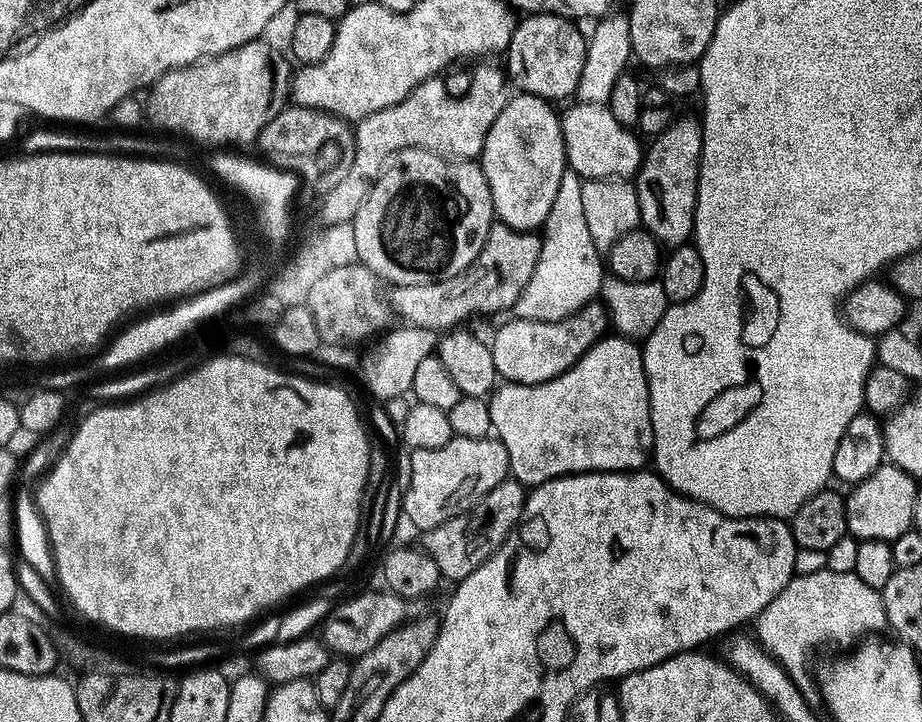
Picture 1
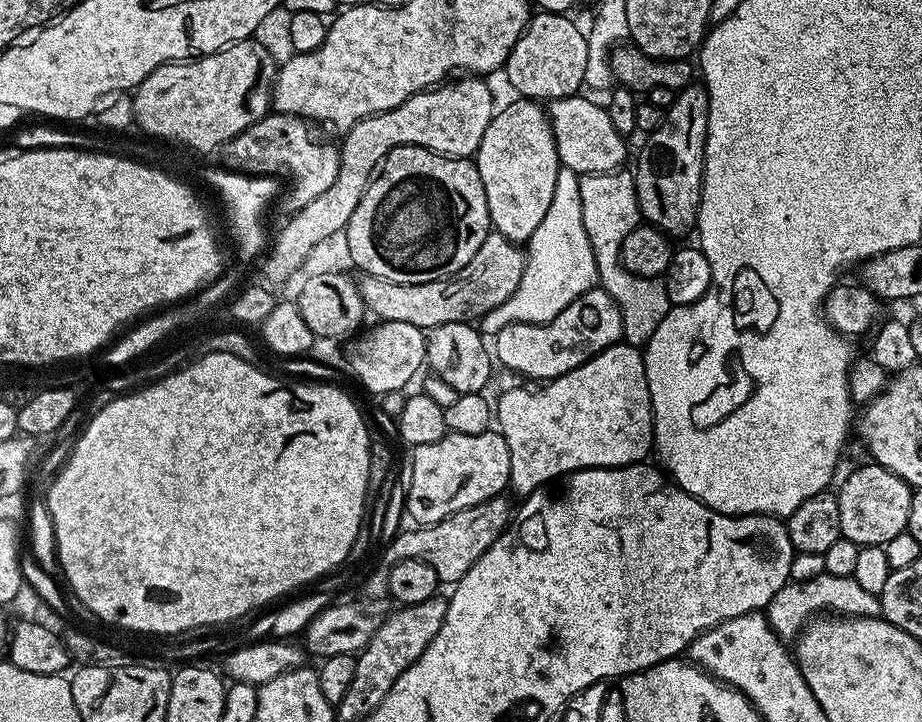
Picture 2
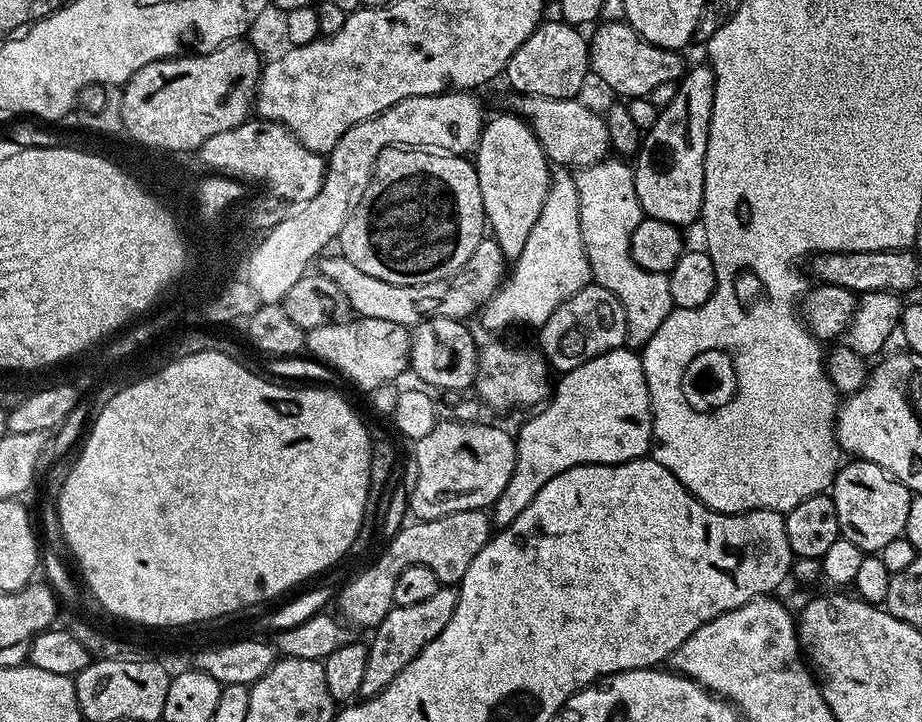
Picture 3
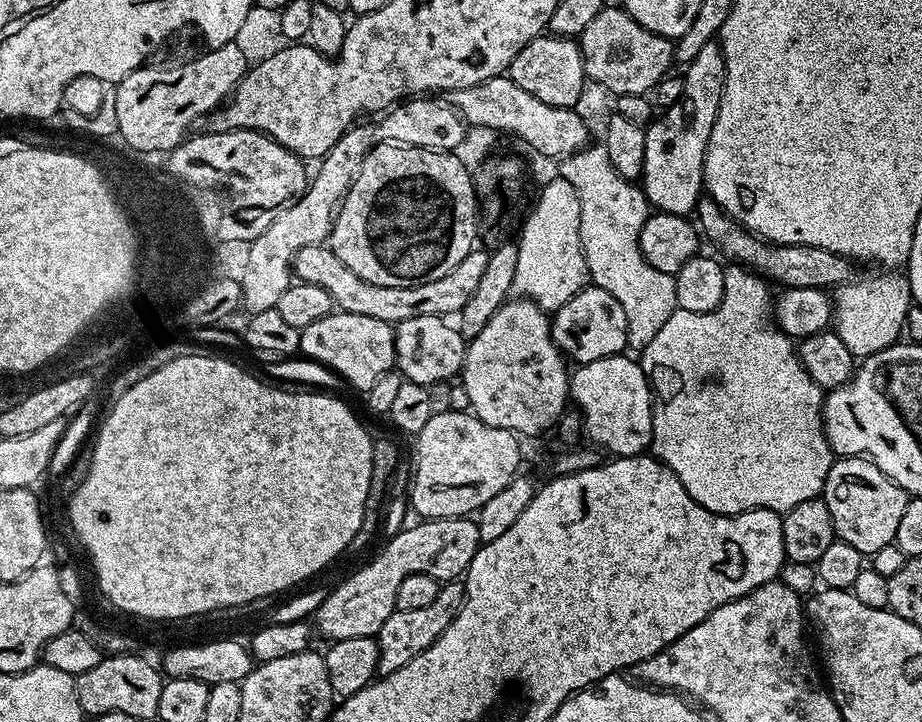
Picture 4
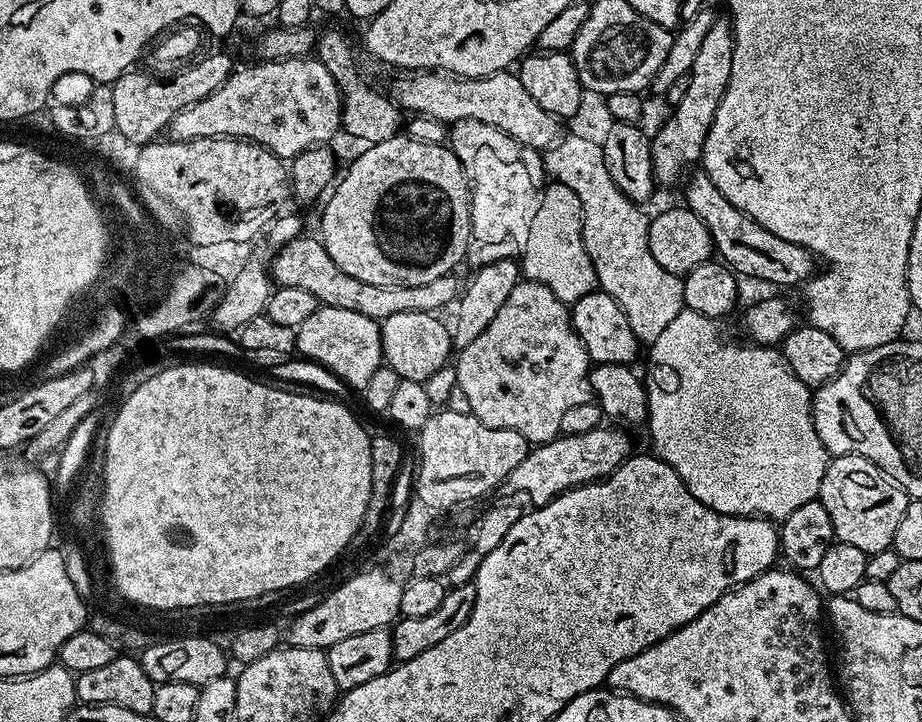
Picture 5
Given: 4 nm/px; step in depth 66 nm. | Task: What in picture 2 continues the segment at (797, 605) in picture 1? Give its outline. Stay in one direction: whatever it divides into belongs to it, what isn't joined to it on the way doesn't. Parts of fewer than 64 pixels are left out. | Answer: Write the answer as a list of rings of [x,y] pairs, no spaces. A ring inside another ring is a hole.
[[[818,572],[818,575],[808,580],[792,580],[784,584],[782,590],[774,594],[766,609],[772,628],[782,638],[795,637],[806,621],[825,612],[845,616],[880,616],[880,600],[859,586],[852,576]]]

